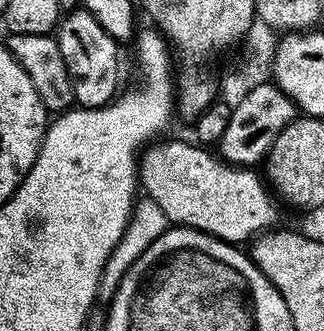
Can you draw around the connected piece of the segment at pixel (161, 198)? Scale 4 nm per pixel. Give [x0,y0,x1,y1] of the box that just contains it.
[138,140,277,243]

